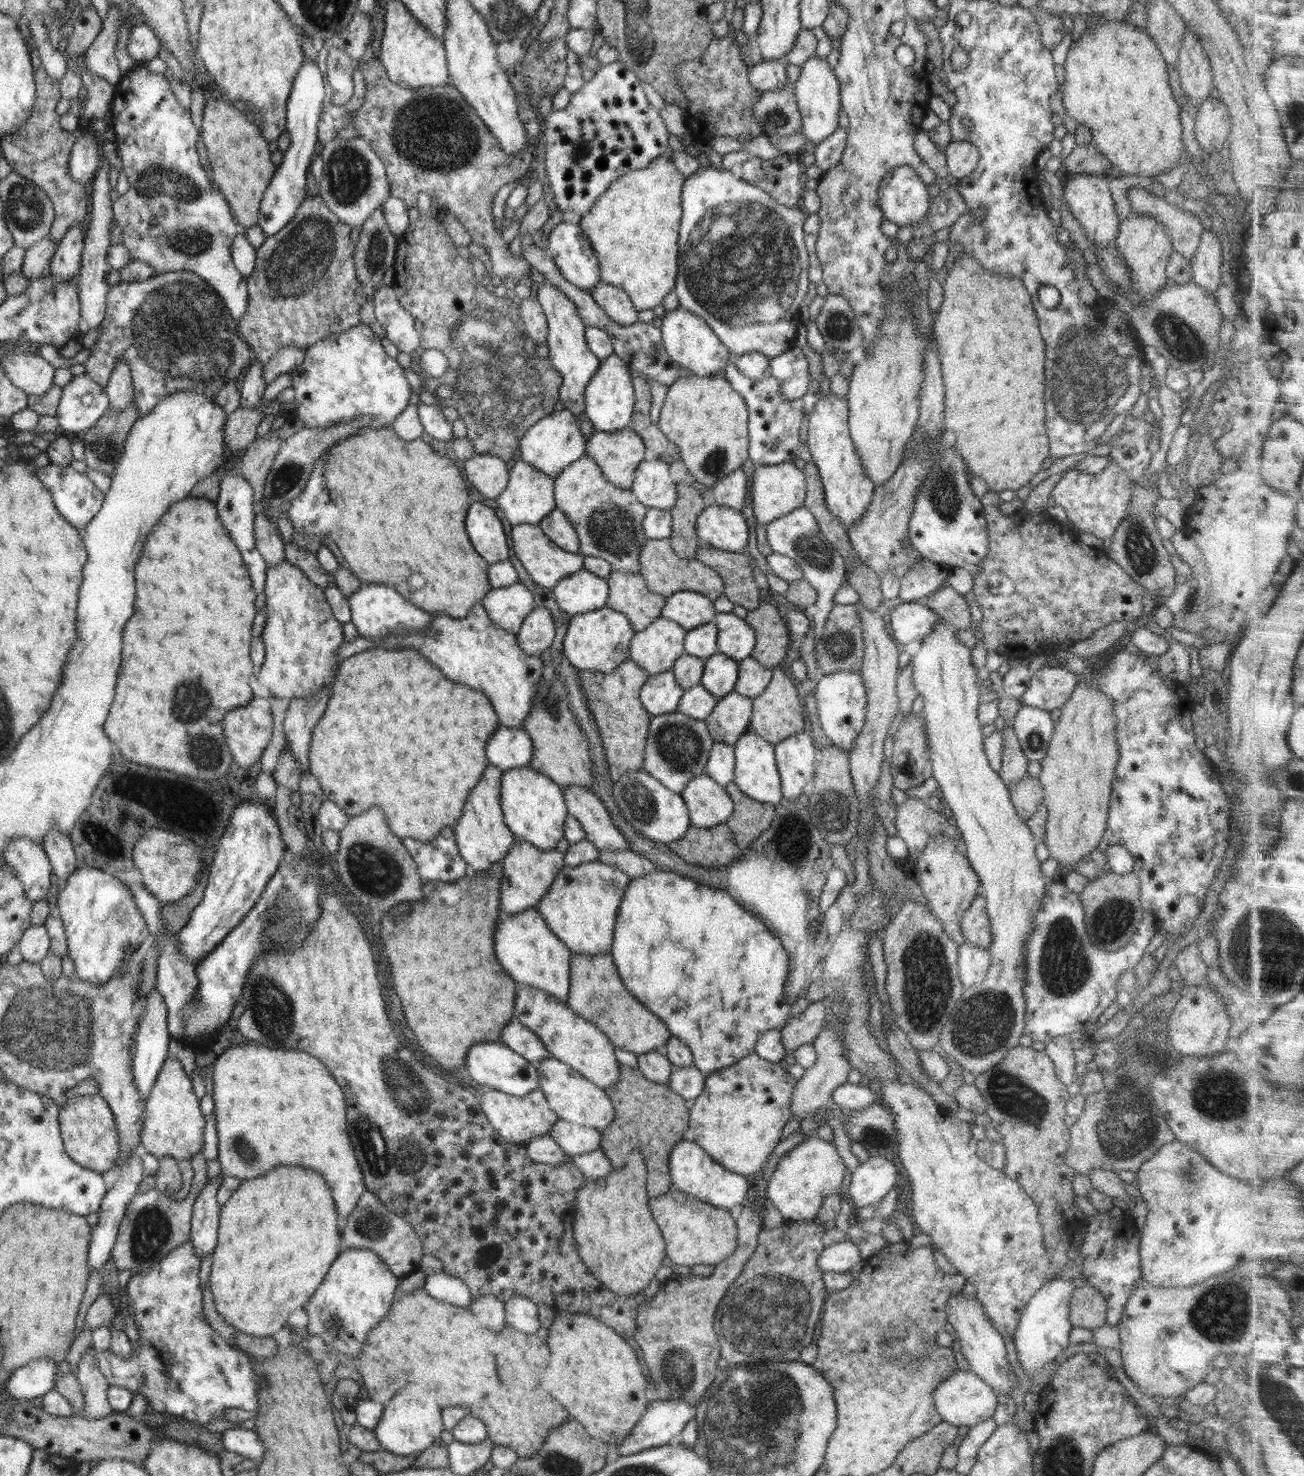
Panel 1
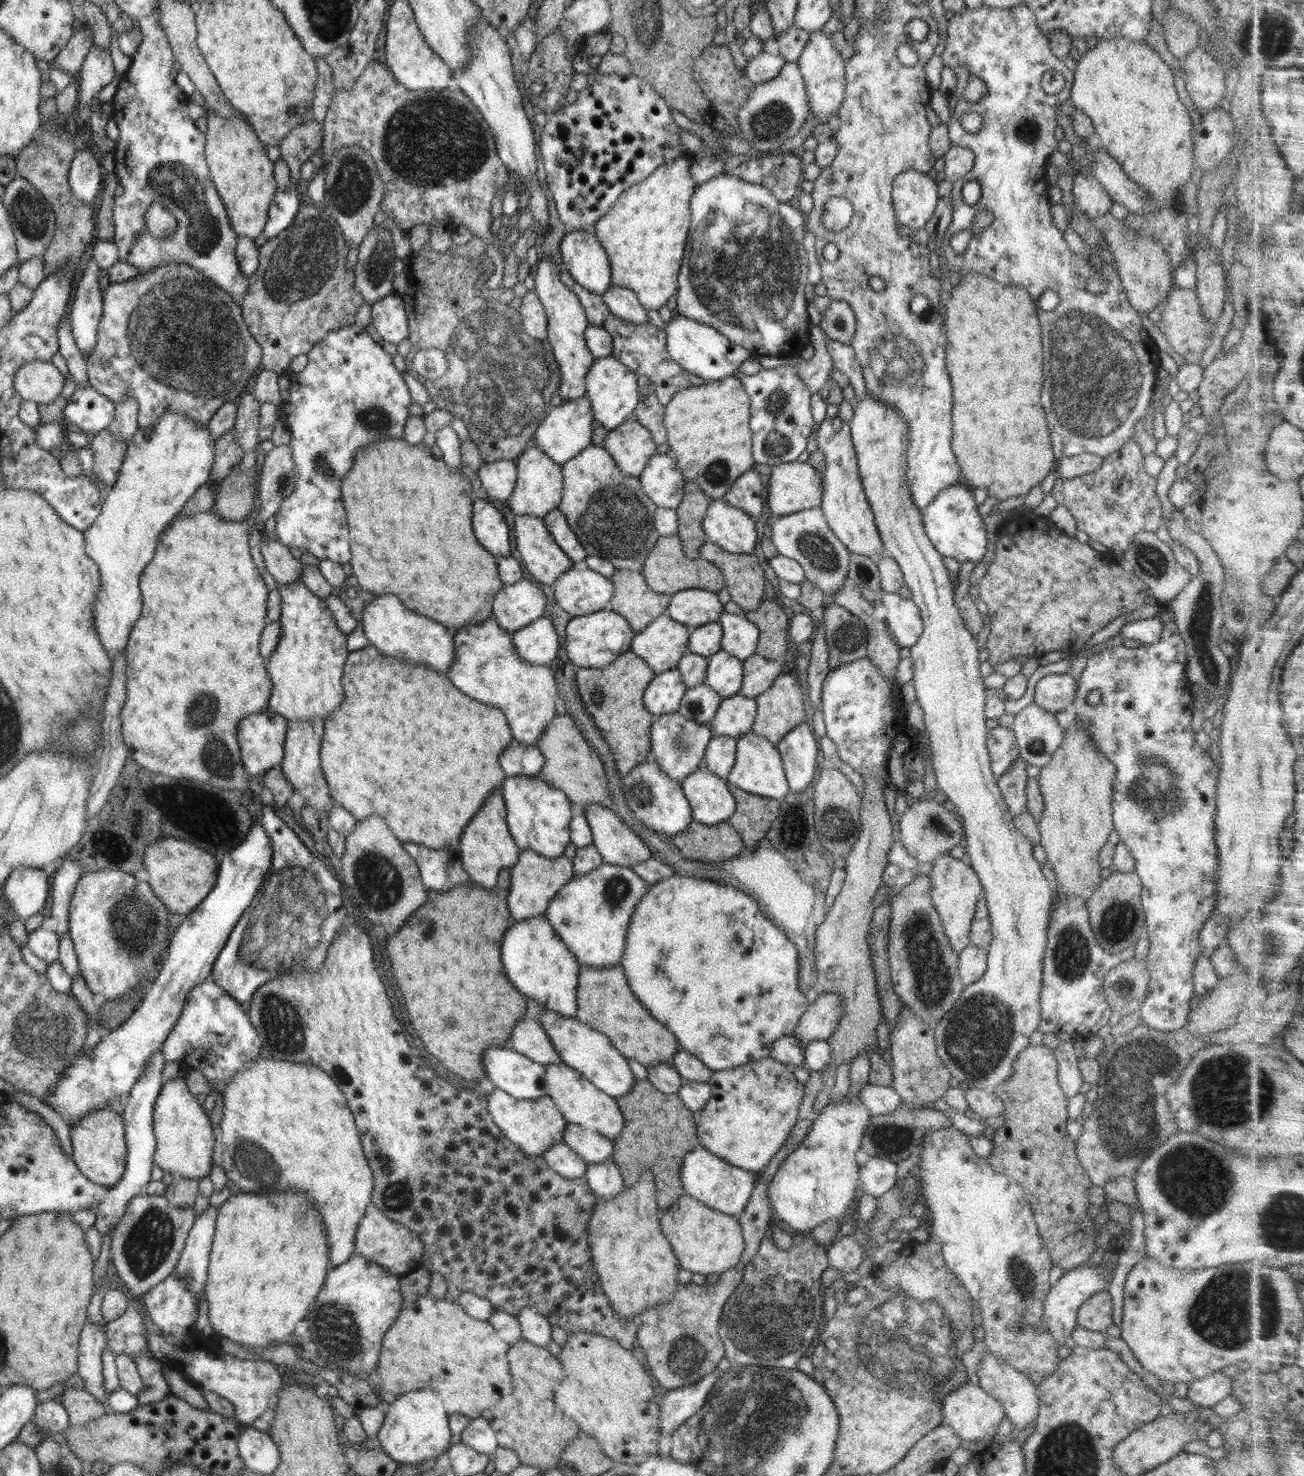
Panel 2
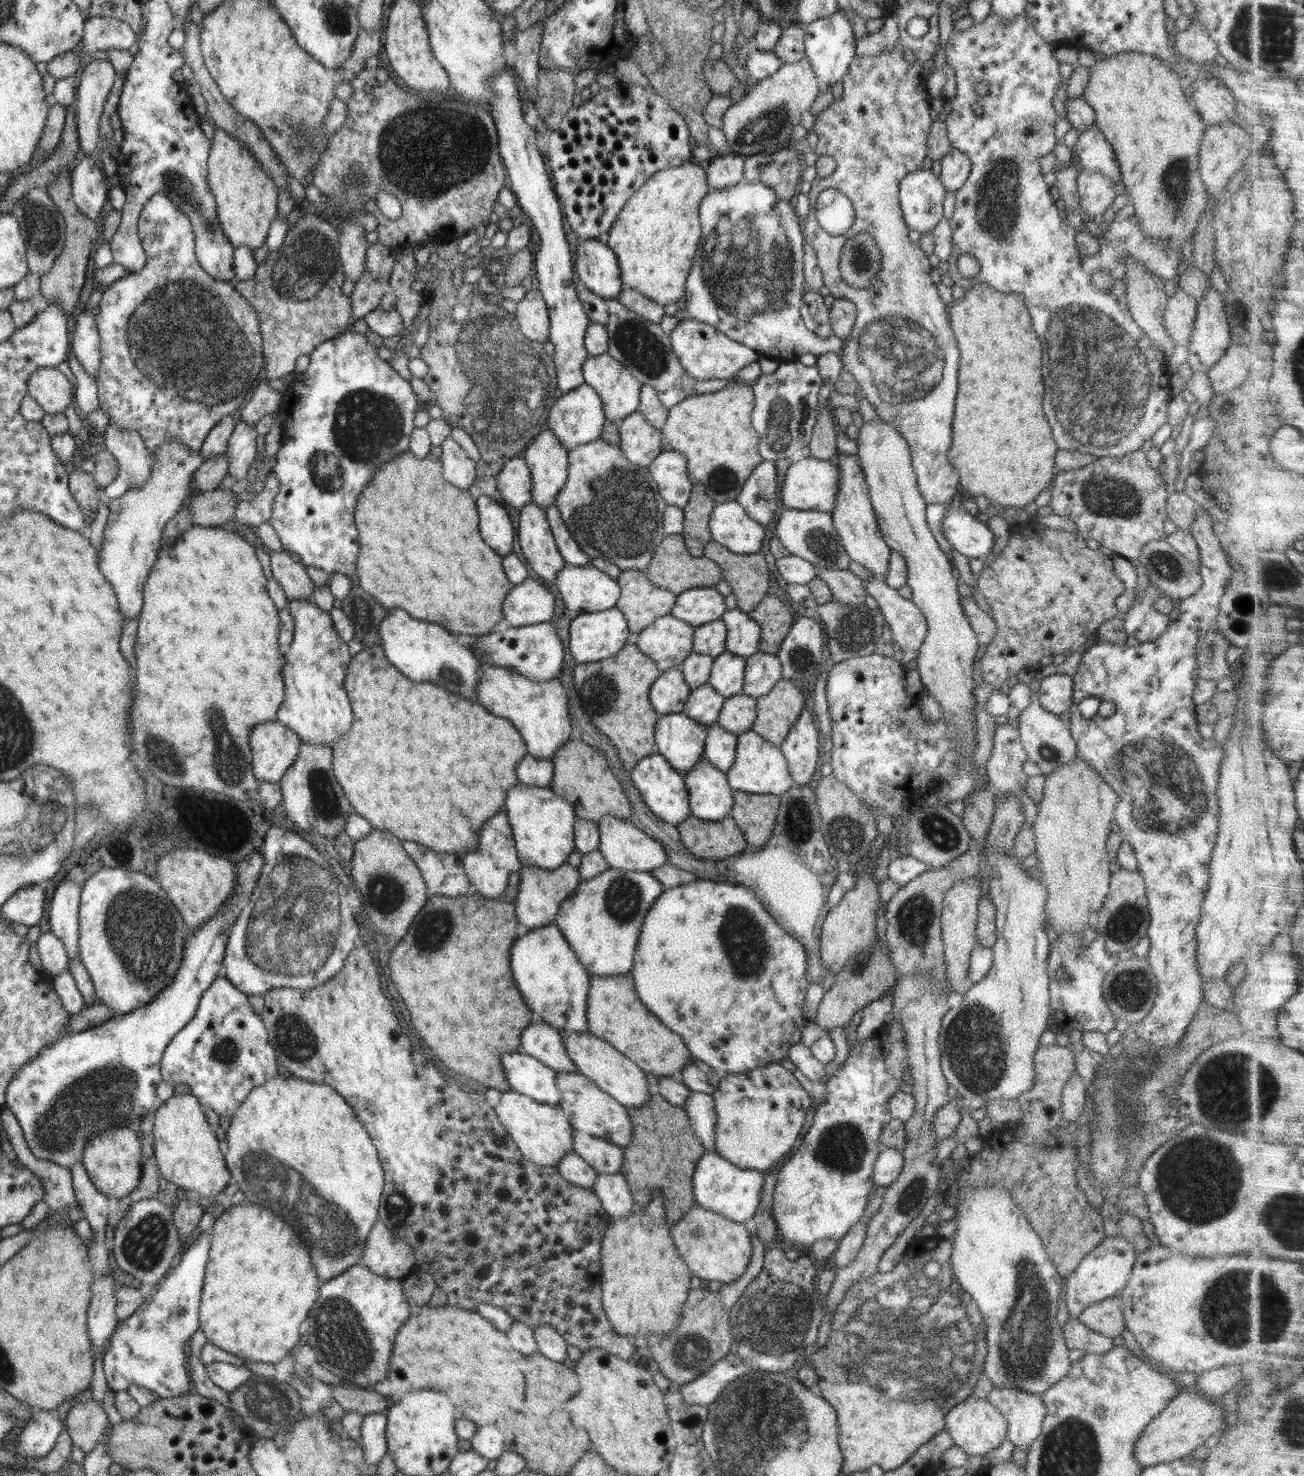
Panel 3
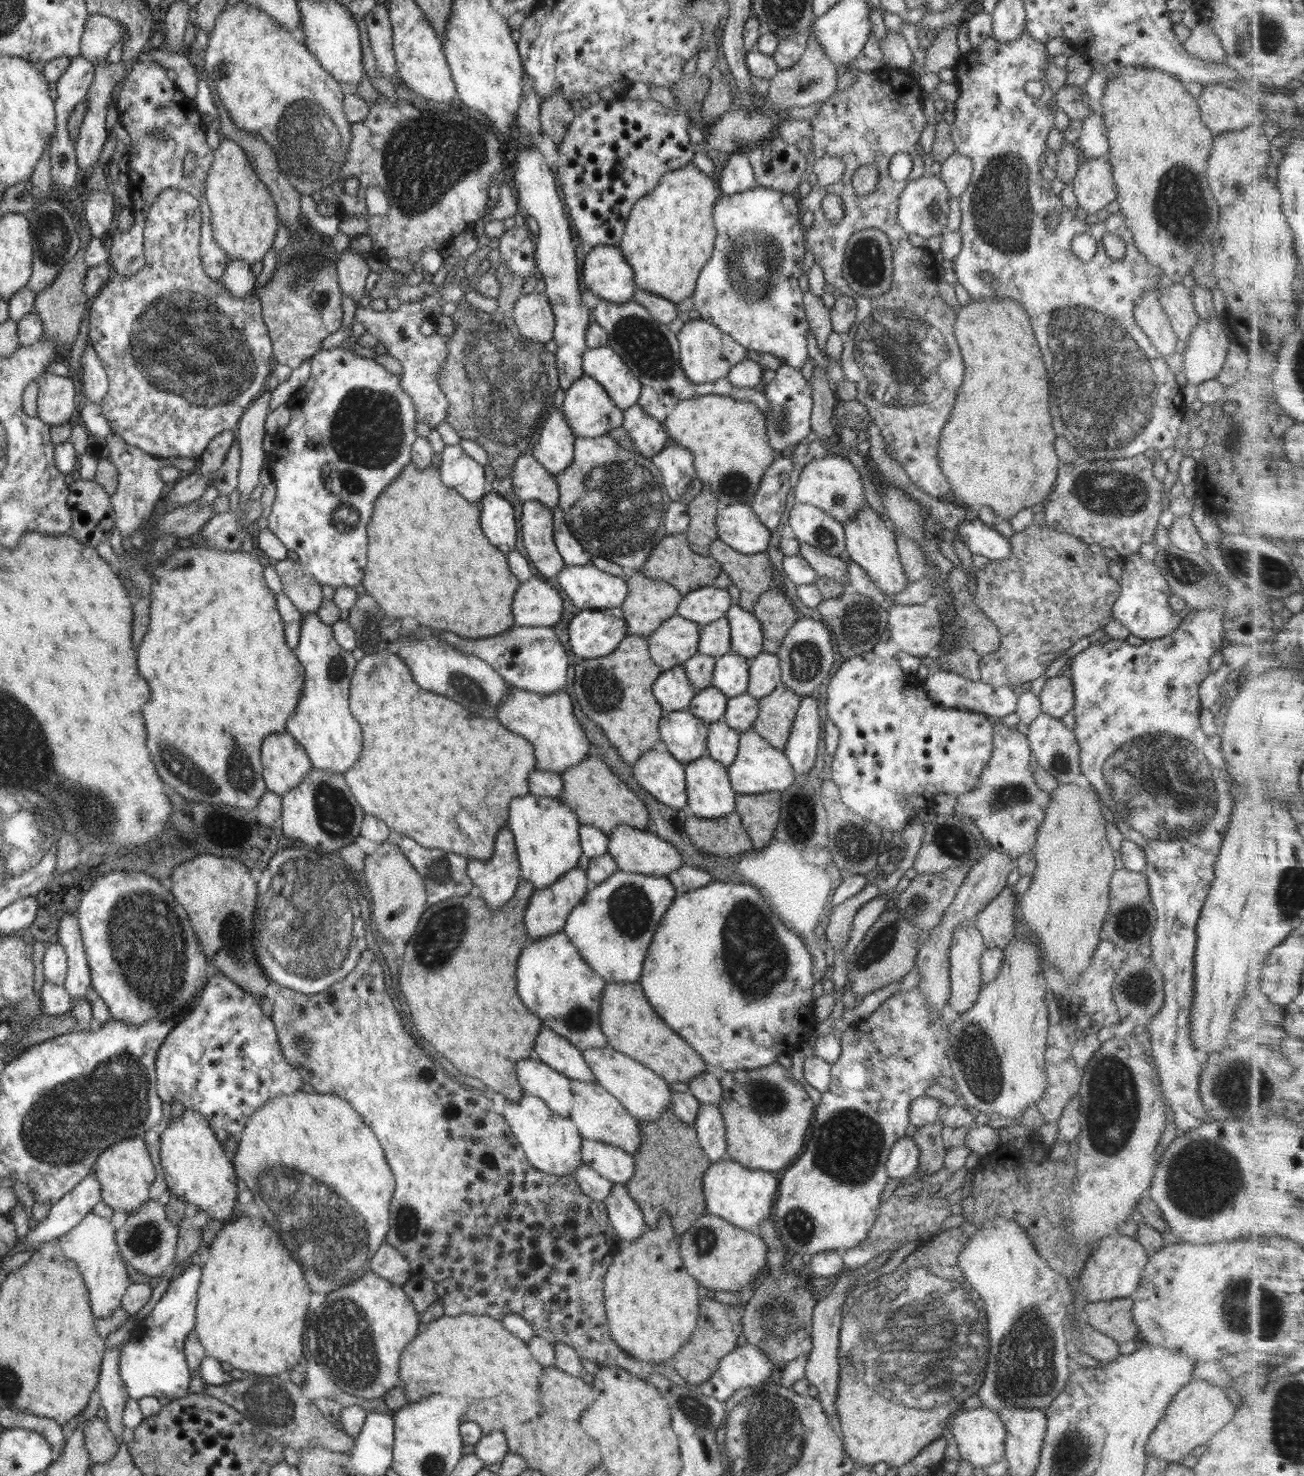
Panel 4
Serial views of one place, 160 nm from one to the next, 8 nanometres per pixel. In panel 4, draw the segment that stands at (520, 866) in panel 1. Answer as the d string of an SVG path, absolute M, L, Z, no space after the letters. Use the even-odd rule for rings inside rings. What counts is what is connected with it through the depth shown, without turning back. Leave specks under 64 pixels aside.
M579 867L572 868L560 880L556 880L550 888L536 889L536 892L530 896L526 916L523 918L531 940L546 938L546 936L562 931L570 912L584 900L588 889L589 883L585 870Z

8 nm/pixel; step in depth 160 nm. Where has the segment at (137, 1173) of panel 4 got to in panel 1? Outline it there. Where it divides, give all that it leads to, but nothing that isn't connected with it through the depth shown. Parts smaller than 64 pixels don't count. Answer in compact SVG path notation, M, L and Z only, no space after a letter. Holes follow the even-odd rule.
M100 1095L66 1099L58 1110L58 1121L65 1151L76 1164L100 1174L118 1166L118 1129L113 1112Z

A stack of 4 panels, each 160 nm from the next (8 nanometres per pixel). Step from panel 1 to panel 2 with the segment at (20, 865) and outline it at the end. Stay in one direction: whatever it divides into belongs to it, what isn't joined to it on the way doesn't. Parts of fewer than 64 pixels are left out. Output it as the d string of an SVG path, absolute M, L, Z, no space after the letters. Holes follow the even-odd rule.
M16 867L2 890L10 907L24 922L43 912L50 894L50 880L42 869Z

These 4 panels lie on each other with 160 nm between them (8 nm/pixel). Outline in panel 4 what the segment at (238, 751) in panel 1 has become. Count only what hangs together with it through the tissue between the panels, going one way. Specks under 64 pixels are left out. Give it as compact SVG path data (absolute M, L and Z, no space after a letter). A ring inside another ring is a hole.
M286 731L268 735L263 740L261 763L267 790L280 796L297 787L313 768L304 748Z

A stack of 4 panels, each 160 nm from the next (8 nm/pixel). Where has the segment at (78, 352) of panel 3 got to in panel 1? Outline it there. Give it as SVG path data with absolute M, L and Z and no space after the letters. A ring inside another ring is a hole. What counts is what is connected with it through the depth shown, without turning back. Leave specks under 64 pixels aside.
M104 157L102 166L96 171L92 181L92 210L90 210L90 227L84 234L86 235L83 239L83 251L81 254L81 269L78 274L78 292L79 301L81 306L81 315L79 322L79 331L87 333L88 330L94 330L101 326L102 320L104 320L105 312L107 309L107 301L110 297L109 290L111 289L106 281L106 275L111 269L111 266L107 261L107 254L111 245L109 239L110 231L113 224L113 209L112 209L112 198L110 192L110 181L108 181L108 170L111 165L108 160Z

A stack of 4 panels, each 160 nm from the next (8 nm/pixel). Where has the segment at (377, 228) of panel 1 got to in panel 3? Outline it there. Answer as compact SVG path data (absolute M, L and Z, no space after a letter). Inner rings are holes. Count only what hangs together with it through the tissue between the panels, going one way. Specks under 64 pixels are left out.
M378 241L366 251L366 268L352 291L353 324L380 306L383 295L390 291L390 275L395 256L389 244Z

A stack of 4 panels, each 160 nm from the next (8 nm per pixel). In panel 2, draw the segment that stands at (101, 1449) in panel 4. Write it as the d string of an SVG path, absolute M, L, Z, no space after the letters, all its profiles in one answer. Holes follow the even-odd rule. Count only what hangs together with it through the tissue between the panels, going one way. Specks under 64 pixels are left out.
M67 1389L62 1394L61 1404L69 1414L69 1423L74 1426L86 1426L88 1422L98 1420L107 1413L105 1405L98 1403L98 1399L84 1389Z

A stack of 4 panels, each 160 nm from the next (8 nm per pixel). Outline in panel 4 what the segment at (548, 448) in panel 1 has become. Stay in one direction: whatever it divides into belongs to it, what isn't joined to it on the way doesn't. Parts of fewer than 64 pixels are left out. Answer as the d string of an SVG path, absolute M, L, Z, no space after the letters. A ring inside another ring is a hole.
M583 374L575 380L570 388L565 390L566 400L560 411L568 419L568 427L575 436L596 439L598 436L607 435L616 428L621 428L624 422L624 412L616 407L614 401L608 397L608 393L591 376Z

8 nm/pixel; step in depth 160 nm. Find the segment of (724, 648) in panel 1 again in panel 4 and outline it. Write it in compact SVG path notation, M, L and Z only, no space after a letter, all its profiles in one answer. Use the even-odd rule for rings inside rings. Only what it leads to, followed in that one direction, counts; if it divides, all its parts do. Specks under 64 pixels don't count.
M733 605L725 616L731 628L731 650L751 660L763 651L760 621L740 605Z

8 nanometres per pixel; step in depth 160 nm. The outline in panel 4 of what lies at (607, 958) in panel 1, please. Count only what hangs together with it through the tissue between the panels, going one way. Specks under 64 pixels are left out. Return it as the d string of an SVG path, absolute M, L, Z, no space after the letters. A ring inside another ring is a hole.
M607 982L601 992L601 1005L600 1026L614 1050L640 1061L668 1083L688 1084L691 1078L706 1071L700 1055L656 1015L639 982Z

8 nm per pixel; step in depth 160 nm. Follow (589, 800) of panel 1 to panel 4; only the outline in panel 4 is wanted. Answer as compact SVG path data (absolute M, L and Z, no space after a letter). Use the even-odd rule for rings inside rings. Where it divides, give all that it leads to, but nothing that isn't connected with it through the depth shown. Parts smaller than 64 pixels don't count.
M619 824L607 837L607 853L614 858L620 871L666 877L683 865L682 855L674 845L650 831Z

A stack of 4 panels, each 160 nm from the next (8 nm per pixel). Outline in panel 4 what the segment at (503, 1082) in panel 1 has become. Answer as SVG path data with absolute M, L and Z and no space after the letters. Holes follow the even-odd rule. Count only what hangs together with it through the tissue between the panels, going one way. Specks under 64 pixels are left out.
M535 1057L519 1060L515 1071L524 1094L537 1096L552 1112L569 1117L573 1105L570 1078Z

